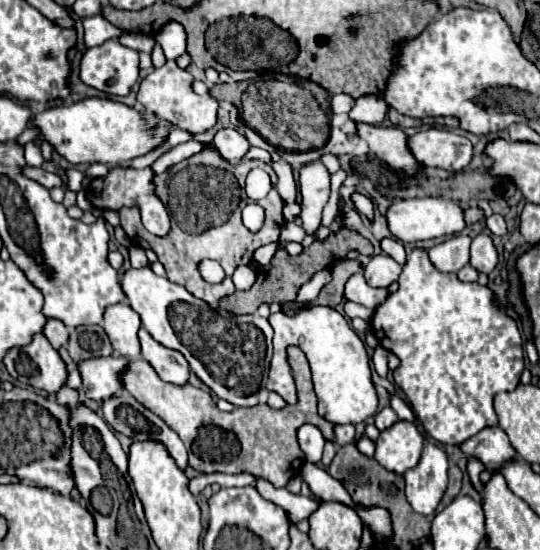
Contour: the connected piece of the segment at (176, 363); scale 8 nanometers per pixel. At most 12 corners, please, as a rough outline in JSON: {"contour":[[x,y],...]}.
{"contour":[[138,332],[142,358],[170,384],[184,386],[192,374],[188,360]]}

